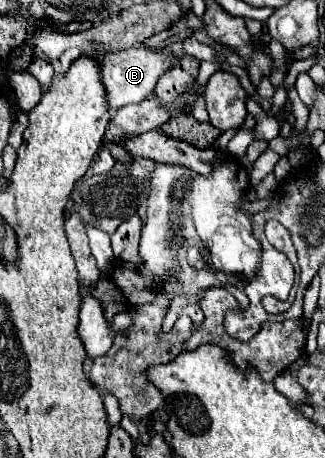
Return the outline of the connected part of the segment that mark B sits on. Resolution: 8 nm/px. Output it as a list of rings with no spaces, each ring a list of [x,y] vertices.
[[[134,46],[134,48],[128,48],[128,50],[120,50],[120,52],[112,52],[110,56],[108,54],[102,54],[100,56],[100,66],[102,68],[102,78],[104,78],[104,86],[106,86],[106,92],[108,92],[108,102],[110,102],[110,108],[122,108],[122,106],[128,106],[128,104],[140,104],[142,100],[146,100],[154,88],[156,88],[156,82],[162,74],[166,74],[166,70],[170,70],[174,66],[174,62],[178,62],[180,58],[174,56],[174,54],[168,54],[168,52],[156,52],[152,48],[146,48],[146,46]]]

